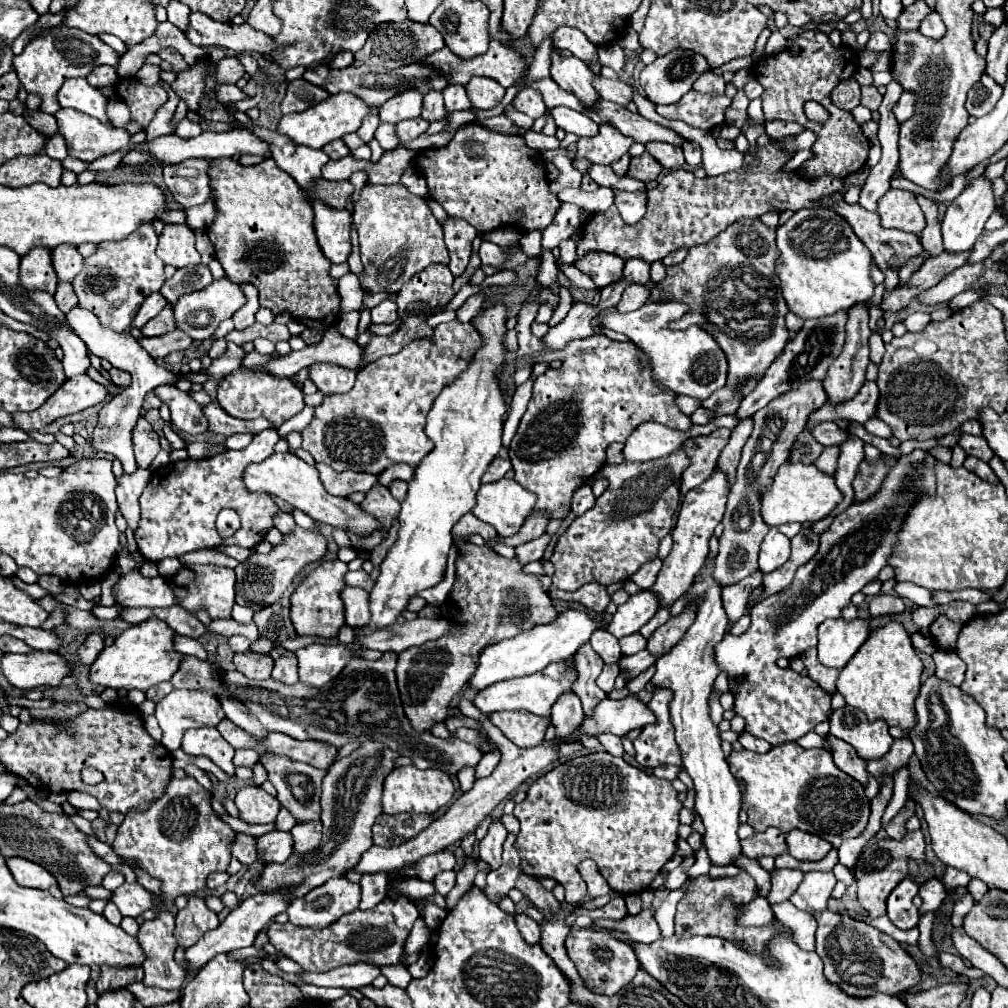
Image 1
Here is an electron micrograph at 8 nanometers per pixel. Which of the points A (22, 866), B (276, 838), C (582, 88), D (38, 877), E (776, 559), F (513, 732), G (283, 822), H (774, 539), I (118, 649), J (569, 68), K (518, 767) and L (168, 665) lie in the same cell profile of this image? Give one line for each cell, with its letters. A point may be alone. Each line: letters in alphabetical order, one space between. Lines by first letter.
A D
B
C J
E H
F
G
I L
K

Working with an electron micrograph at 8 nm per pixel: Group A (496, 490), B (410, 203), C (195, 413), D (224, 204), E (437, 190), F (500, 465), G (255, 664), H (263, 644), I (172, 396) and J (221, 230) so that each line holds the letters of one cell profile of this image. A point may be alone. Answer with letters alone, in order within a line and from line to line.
A
B
C I
D J
E
F
G
H

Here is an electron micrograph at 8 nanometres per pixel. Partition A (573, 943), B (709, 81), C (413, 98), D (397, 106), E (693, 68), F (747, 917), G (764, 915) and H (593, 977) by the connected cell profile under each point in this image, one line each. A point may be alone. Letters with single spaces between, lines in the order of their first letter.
A H
B
C D
E
F G

